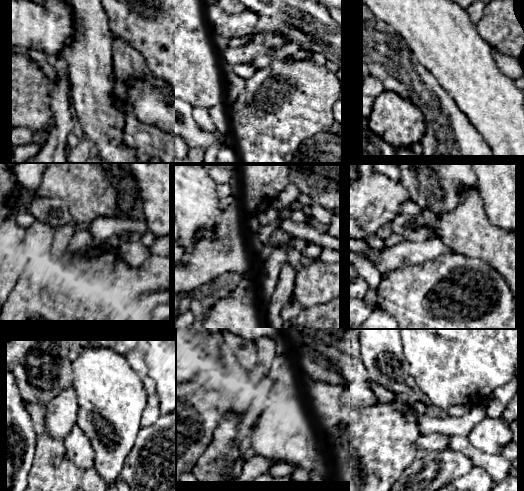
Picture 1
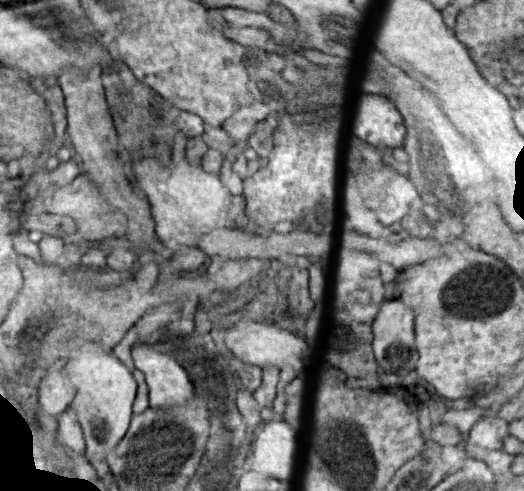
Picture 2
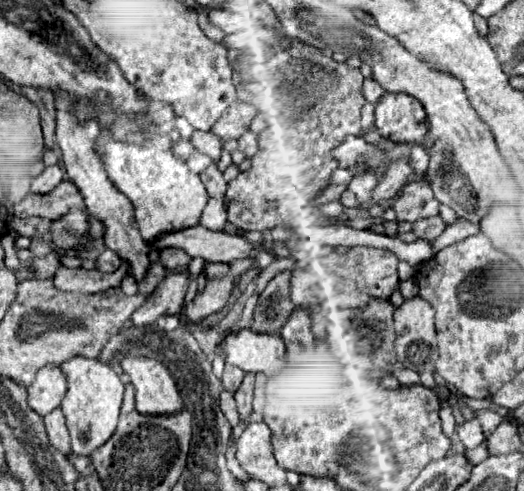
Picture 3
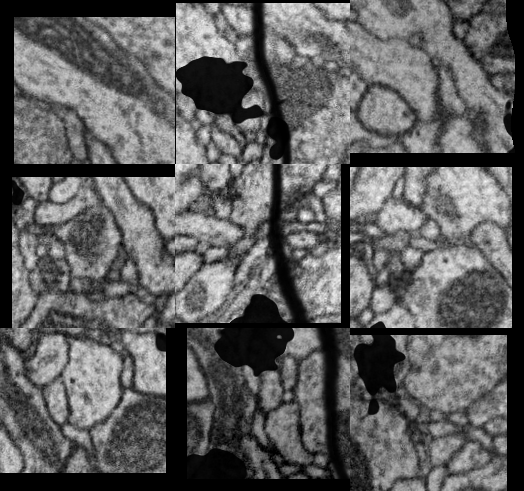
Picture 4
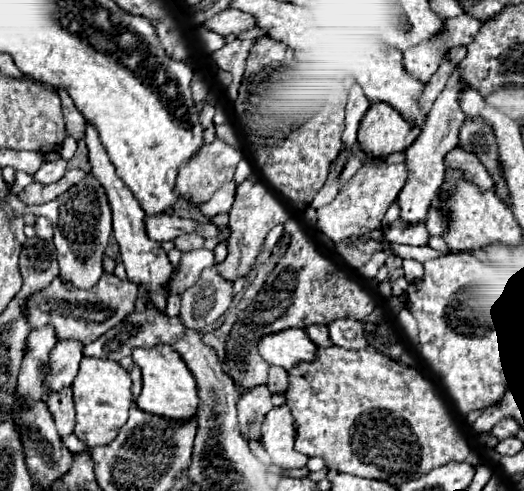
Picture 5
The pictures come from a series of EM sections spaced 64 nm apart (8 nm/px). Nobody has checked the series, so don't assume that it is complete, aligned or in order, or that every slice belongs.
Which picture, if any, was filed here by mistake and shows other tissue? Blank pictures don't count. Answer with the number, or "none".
none

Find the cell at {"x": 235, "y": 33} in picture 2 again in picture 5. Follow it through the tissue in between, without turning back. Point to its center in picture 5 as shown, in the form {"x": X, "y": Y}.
{"x": 232, "y": 58}

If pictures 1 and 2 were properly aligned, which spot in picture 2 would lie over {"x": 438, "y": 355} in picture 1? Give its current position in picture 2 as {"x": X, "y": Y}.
{"x": 448, "y": 348}

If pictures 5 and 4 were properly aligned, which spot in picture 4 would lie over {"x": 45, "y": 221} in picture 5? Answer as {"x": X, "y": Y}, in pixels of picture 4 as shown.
{"x": 53, "y": 241}

